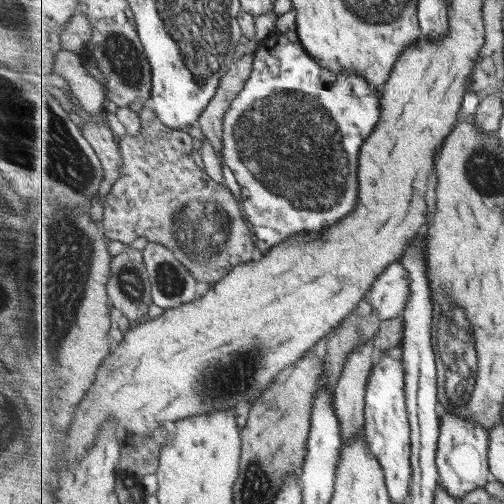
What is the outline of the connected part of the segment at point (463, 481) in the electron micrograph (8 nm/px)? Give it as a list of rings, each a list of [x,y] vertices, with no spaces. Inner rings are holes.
[[[439,408],[441,414],[440,437],[436,463],[440,474],[440,484],[449,494],[461,499],[464,495],[485,486],[492,479],[489,453],[490,436],[488,431],[469,418],[461,418],[455,412]]]

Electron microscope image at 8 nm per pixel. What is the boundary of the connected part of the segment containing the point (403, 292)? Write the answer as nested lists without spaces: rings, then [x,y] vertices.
[[[401,262],[391,264],[374,282],[367,296],[373,309],[377,310],[378,318],[392,319],[404,314],[410,286],[411,276]]]

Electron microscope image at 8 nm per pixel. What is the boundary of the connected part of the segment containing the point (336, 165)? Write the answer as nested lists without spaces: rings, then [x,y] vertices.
[[[273,31],[268,37],[257,45],[254,55],[254,65],[249,80],[243,90],[235,97],[223,122],[223,154],[225,163],[233,171],[238,184],[241,187],[243,208],[247,213],[247,220],[255,226],[258,256],[265,256],[271,250],[280,245],[287,238],[298,237],[299,234],[312,234],[313,231],[326,230],[337,221],[347,217],[355,209],[359,200],[359,157],[366,140],[374,132],[381,117],[381,94],[380,90],[373,88],[367,78],[353,72],[341,72],[339,76],[332,74],[327,68],[323,68],[305,50],[302,44],[295,44],[283,33]]]

